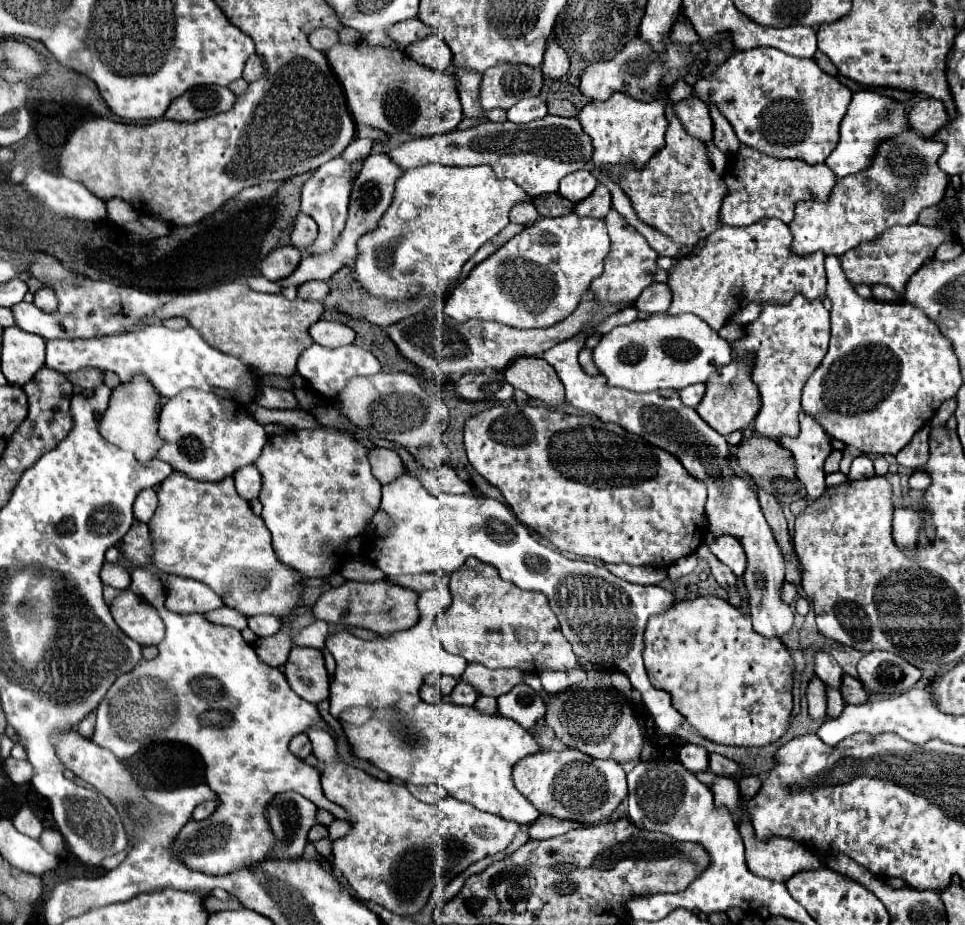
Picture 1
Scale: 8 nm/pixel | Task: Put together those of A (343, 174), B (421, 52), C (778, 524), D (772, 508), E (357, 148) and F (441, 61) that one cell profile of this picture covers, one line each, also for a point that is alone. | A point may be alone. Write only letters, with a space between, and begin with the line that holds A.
A
B F
C D
E

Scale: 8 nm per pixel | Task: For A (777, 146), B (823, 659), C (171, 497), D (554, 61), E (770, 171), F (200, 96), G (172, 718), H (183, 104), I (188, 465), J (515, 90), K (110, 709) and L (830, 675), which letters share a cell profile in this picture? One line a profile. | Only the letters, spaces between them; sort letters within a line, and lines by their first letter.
A
B L
C
D
E
F H
G K
I
J

